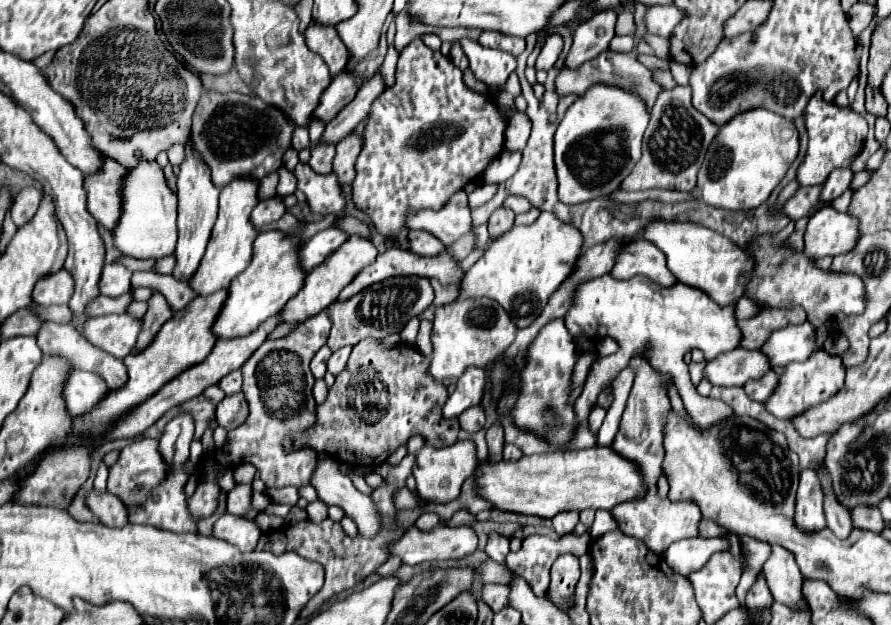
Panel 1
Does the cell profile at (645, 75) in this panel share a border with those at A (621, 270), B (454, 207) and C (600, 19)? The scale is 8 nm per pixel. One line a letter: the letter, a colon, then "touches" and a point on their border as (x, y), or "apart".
A: apart
B: apart
C: touches (586, 61)

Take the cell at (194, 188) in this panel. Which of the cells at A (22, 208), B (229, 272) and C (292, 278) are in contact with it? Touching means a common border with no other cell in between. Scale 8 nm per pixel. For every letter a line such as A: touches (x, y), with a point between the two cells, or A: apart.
A: apart
B: touches (209, 236)
C: apart

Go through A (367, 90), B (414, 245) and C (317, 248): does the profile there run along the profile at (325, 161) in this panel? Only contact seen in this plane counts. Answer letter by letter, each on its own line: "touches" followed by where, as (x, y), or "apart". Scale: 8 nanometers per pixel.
A: touches (327, 143)
B: apart
C: apart

